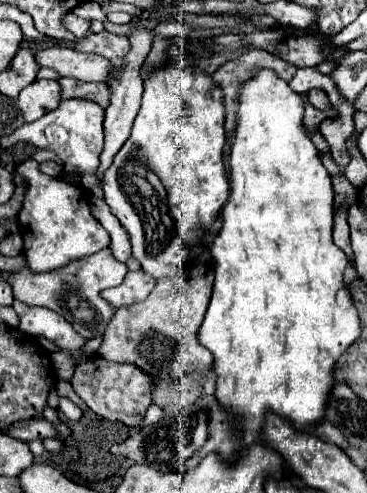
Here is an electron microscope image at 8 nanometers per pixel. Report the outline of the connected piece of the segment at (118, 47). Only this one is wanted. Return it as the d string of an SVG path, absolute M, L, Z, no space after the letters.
M113 32L89 33L84 38L77 40L74 48L79 52L95 53L109 58L113 64L119 66L121 58L127 52L127 36L119 36Z

